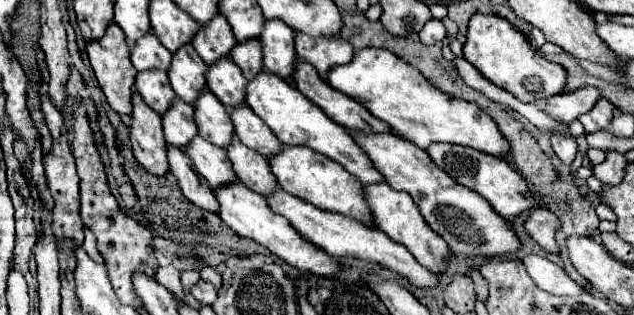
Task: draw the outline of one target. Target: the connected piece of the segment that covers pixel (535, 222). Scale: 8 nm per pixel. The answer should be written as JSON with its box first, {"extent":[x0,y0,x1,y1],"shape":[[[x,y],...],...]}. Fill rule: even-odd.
{"extent":[525,207,561,253],"shape":[[[545,207],[533,209],[533,213],[525,221],[529,237],[533,237],[547,253],[559,253],[559,245],[555,241],[555,233],[559,227],[561,227],[559,219]]]}

